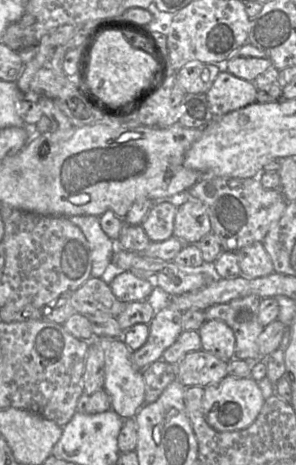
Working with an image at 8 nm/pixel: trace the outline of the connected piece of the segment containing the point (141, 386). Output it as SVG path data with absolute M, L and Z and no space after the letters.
M94 336L90 343L97 343L104 353L104 385L103 389L107 392L111 400L113 409L121 418L134 417L145 402L145 383L142 370L135 368L132 362L132 352L122 338L98 337Z

